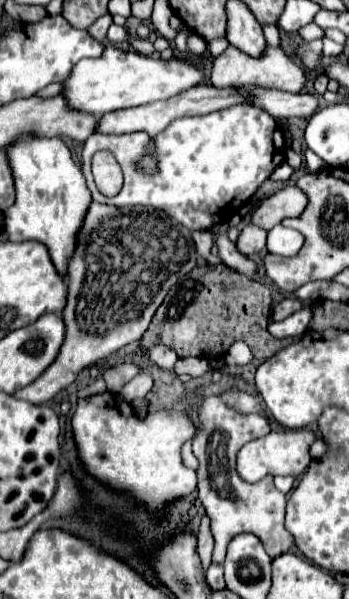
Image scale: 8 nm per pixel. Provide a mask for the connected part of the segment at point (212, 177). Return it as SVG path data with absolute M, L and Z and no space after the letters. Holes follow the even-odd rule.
M232 106L226 110L218 110L206 116L190 116L190 118L176 118L162 130L162 134L156 136L156 154L158 154L158 166L160 172L156 176L144 176L134 170L134 162L144 154L148 144L148 134L146 132L130 132L130 134L92 134L84 142L82 150L82 174L86 178L88 190L92 194L92 200L102 202L102 204L112 204L112 206L154 206L176 218L182 226L188 230L208 230L214 228L218 222L228 222L250 198L252 194L260 188L260 184L272 174L276 168L276 158L280 156L278 150L286 150L286 138L284 132L276 126L274 118L266 114L264 110L256 106ZM98 150L110 150L118 164L122 166L124 172L124 188L118 196L108 198L104 196L92 178L90 172L90 160L92 154Z

